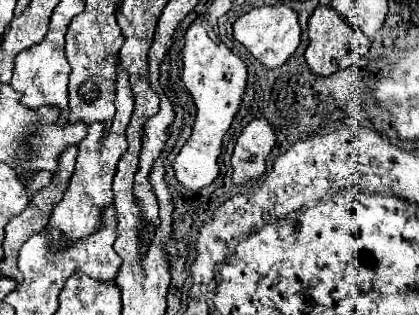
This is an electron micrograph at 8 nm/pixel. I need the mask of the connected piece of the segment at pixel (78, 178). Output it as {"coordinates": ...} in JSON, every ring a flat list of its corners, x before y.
{"coordinates":[[120,59,116,67,116,115,112,123,106,127,104,123,92,123,88,125,88,135,78,145,78,159,74,175,68,183,68,189,64,197,56,203,50,217,50,227,56,227,64,233,62,241,74,243,78,239,84,239,86,235,92,235,100,227,100,213,102,207,112,205,112,177,116,173,120,157,126,153,126,127,130,123,130,115,134,111,134,99,128,85,128,73,122,69]]}

